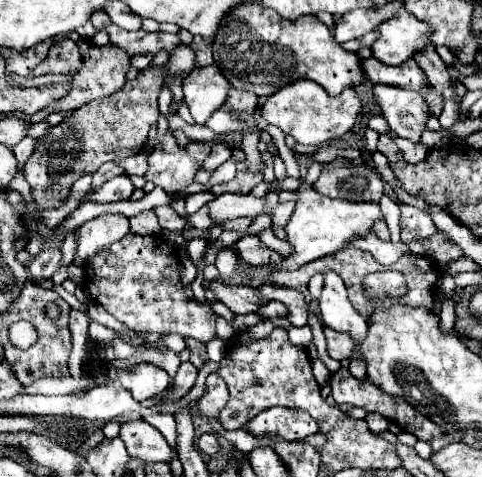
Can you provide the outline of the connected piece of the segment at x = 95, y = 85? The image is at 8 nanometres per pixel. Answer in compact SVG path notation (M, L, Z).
M70 35L70 39L76 41L76 45L80 47L80 53L82 53L82 67L76 71L76 75L72 77L72 87L70 87L70 93L68 97L62 99L62 105L60 105L60 111L74 111L78 109L80 105L88 103L88 101L94 101L94 99L100 99L100 97L108 97L116 91L122 89L122 85L126 83L126 71L128 71L128 53L122 51L120 47L116 45L106 45L106 47L96 47L92 45L88 39L82 39L80 35Z

